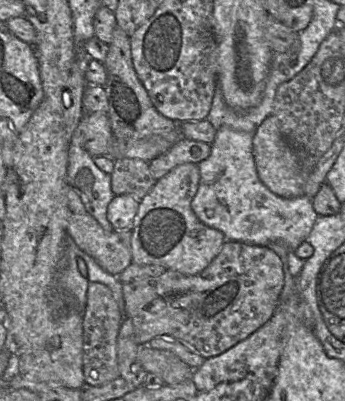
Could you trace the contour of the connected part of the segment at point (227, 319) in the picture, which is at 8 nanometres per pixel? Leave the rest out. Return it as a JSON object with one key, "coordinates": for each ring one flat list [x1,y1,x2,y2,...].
{"coordinates":[[227,240,220,249,218,255,210,262,210,264,199,274,183,275,174,270,167,270,156,277,142,277,129,283,123,283,123,298,127,317,132,319,134,327,135,342,139,346,148,346,149,342,162,335,170,335,187,348,192,353,198,354,205,359,218,356,228,349,234,347,241,341,247,339,256,332,260,327,266,324,280,304,280,296,285,284,284,268,281,258,270,248,245,244,242,242]]}

